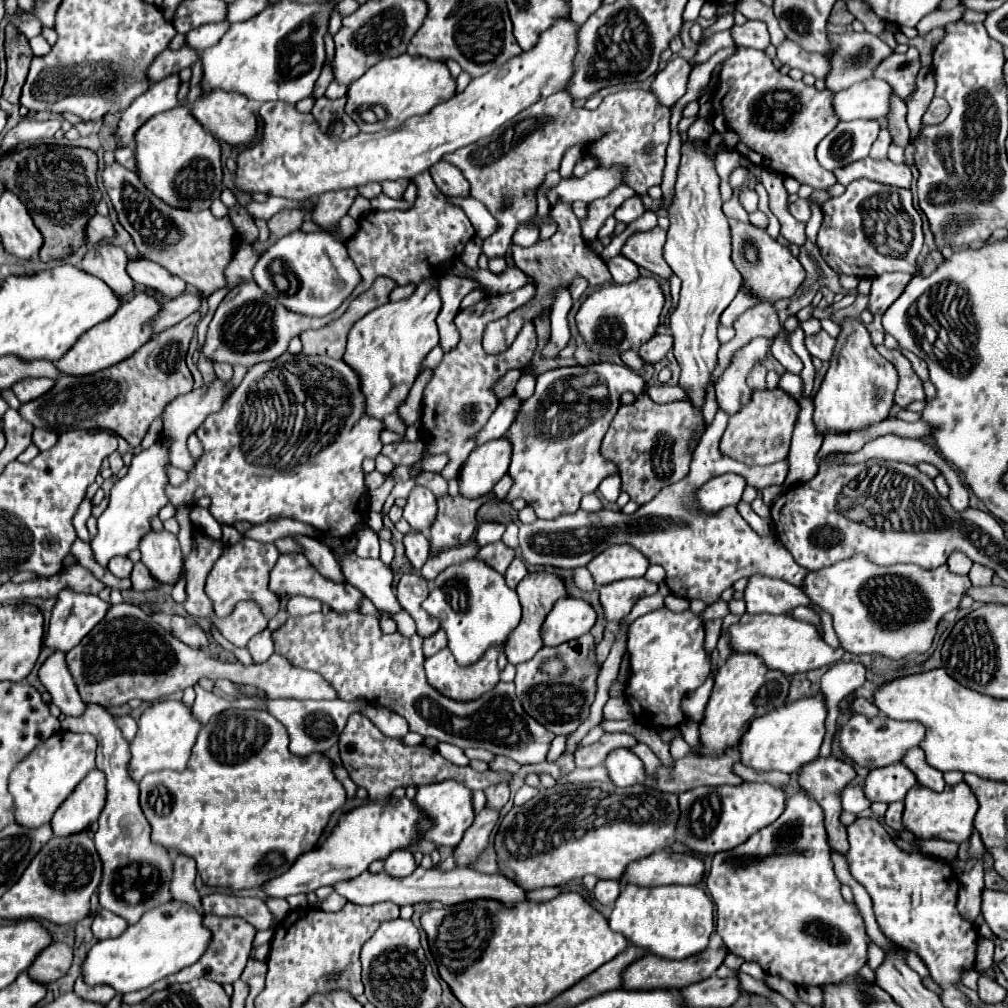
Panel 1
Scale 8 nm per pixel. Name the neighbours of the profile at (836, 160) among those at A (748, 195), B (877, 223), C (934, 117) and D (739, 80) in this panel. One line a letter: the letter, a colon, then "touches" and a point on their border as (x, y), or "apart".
A: apart
B: apart
C: apart
D: touches (819, 144)

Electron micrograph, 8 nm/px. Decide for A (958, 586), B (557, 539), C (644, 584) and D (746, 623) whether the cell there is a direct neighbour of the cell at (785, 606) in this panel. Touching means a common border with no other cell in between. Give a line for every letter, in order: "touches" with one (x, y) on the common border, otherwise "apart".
A: touches (806, 595)
B: touches (776, 577)
C: apart
D: touches (768, 613)

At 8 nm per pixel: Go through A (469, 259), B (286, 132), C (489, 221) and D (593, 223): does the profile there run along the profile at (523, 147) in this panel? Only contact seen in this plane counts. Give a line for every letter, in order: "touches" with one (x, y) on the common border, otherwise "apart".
A: touches (481, 246)
B: touches (503, 124)
C: touches (490, 212)
D: touches (631, 187)

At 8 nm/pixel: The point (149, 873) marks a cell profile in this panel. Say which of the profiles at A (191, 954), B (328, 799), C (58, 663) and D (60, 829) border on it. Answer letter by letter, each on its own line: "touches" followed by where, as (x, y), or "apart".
A: touches (149, 910)
B: touches (148, 822)
C: touches (77, 716)
D: touches (105, 791)

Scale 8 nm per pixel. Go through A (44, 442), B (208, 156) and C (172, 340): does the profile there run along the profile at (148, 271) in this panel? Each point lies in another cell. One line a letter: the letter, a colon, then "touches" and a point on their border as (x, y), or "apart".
A: apart
B: apart
C: apart

